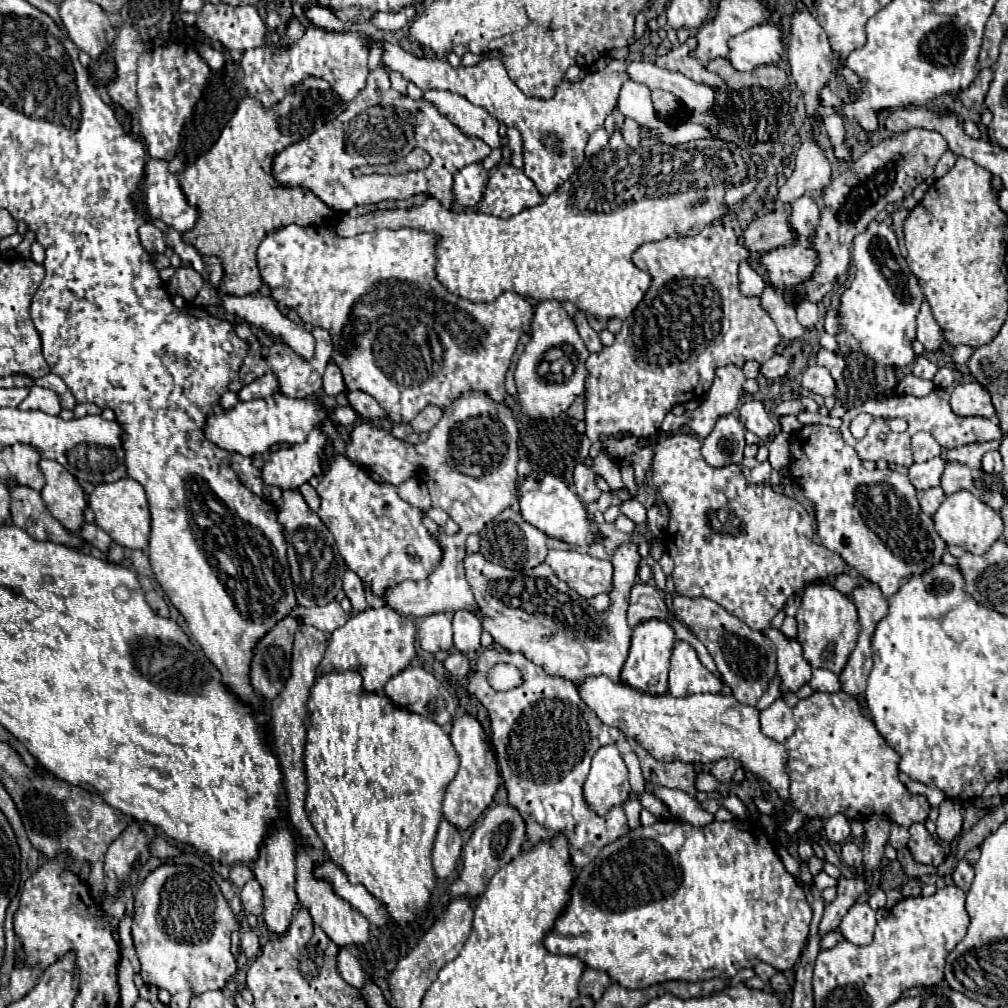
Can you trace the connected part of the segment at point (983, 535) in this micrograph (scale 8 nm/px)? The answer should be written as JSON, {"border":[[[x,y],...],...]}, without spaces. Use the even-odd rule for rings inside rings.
{"border":[[[956,491],[940,505],[940,509],[934,513],[934,523],[940,533],[940,537],[946,541],[946,545],[958,545],[974,555],[986,553],[994,541],[998,541],[1004,533],[1004,523],[998,511],[990,509],[984,501],[974,497],[970,491]]]}

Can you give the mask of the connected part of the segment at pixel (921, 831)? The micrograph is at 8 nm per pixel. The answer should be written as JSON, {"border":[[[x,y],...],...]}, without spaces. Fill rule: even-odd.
{"border":[[[914,823],[910,829],[908,849],[914,861],[938,867],[944,861],[944,847],[926,831],[924,823]]]}

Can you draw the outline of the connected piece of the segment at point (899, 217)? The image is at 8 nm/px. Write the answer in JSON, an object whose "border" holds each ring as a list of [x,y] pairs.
{"border":[[[897,209],[895,210],[892,215],[892,229],[896,233],[896,237],[898,239],[898,245],[901,252],[901,255],[906,258],[908,255],[905,238],[904,238],[904,231],[903,231],[903,223],[909,214],[909,210],[906,209]]]}

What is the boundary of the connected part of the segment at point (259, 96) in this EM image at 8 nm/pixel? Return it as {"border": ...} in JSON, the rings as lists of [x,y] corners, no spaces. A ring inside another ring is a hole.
{"border":[[[310,25],[306,27],[304,37],[292,47],[282,47],[280,51],[276,51],[276,47],[270,45],[248,49],[242,55],[240,65],[244,71],[244,85],[248,89],[248,95],[260,101],[264,107],[272,107],[278,101],[282,101],[282,97],[290,87],[302,83],[310,75],[326,79],[344,101],[352,101],[366,87],[366,77],[368,77],[366,63],[368,63],[368,49],[366,45],[362,45],[362,35],[358,31],[340,35]]]}

